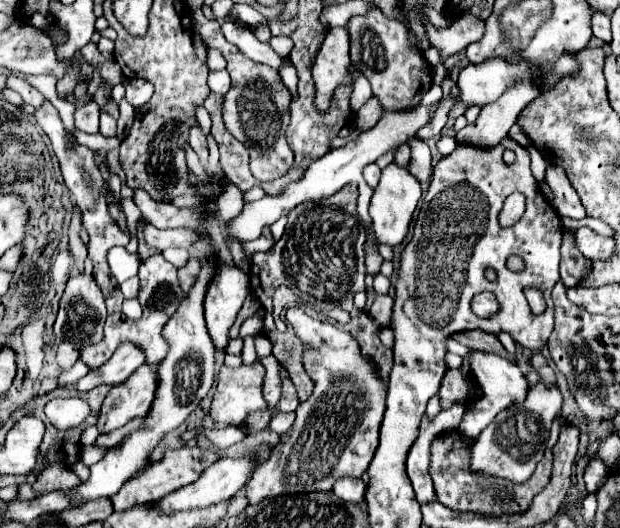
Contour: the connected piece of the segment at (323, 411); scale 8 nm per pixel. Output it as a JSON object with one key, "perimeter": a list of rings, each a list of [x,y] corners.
{"perimeter":[[[296,306],[288,310],[288,322],[294,326],[298,338],[308,346],[312,346],[304,354],[304,368],[308,376],[314,380],[314,392],[306,402],[298,406],[296,422],[286,434],[282,434],[280,444],[272,448],[270,458],[254,472],[254,476],[246,484],[248,504],[260,504],[264,498],[274,498],[282,494],[298,494],[298,492],[314,492],[314,490],[330,492],[334,482],[342,476],[360,478],[362,472],[370,466],[374,452],[378,448],[386,392],[376,374],[376,366],[360,354],[356,340],[348,332],[338,330],[334,324],[312,320]]]}

